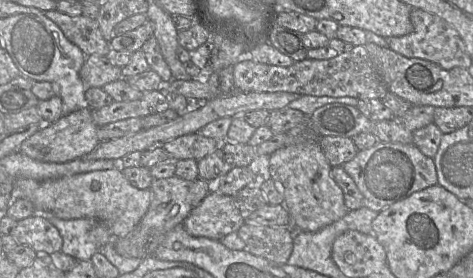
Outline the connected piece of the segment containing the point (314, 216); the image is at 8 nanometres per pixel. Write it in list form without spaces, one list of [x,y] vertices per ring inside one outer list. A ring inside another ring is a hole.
[[[319,143],[285,146],[269,155],[270,179],[280,188],[283,205],[298,231],[319,231],[340,220],[348,212],[343,192],[331,177],[331,168]]]

